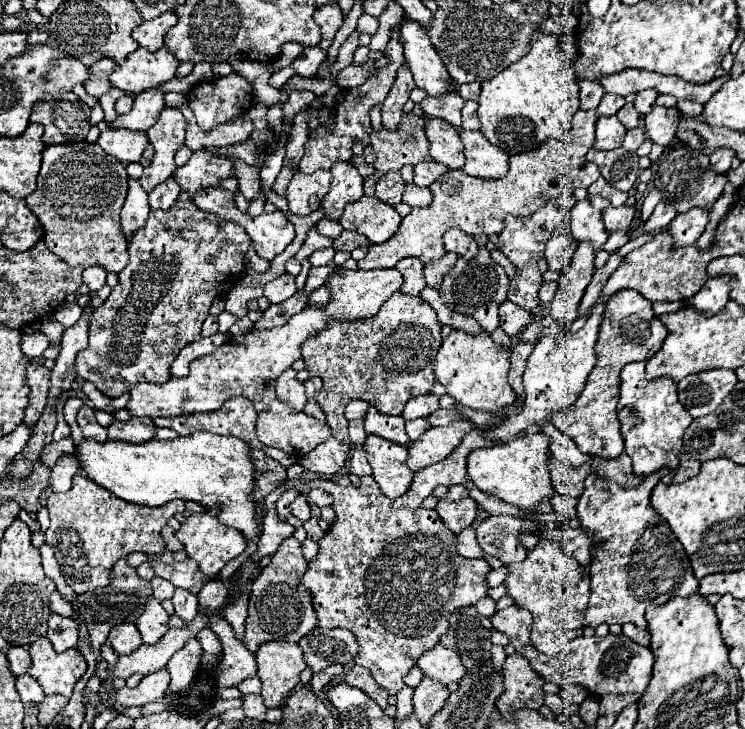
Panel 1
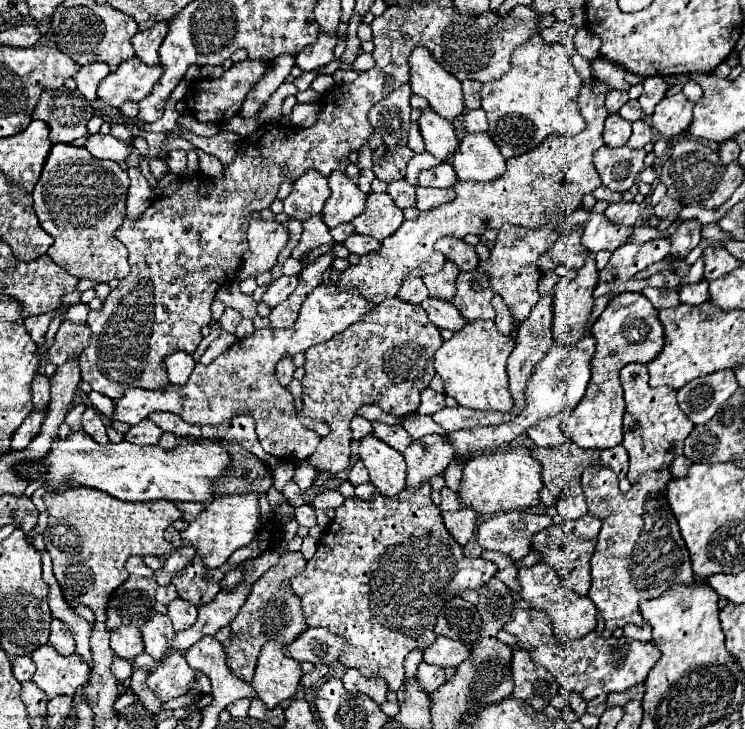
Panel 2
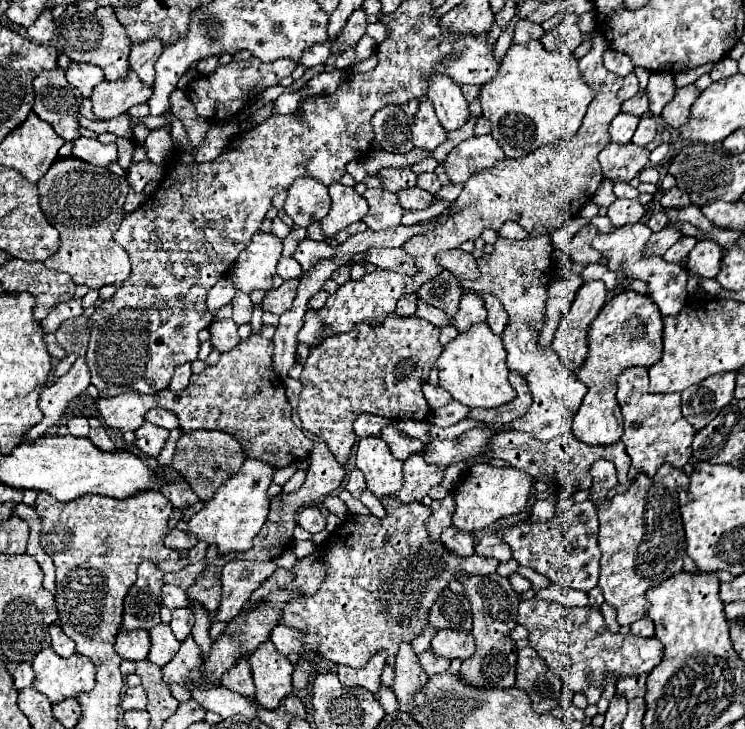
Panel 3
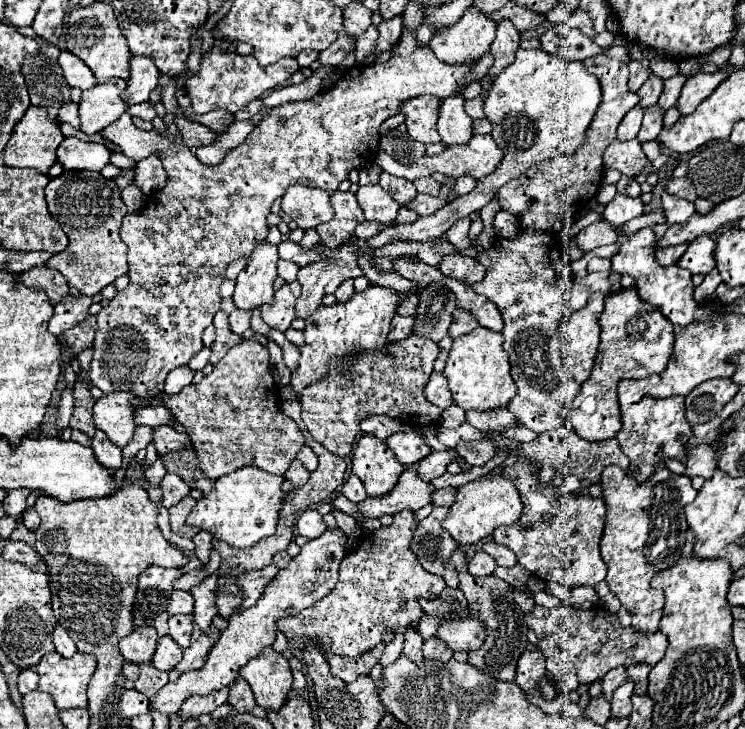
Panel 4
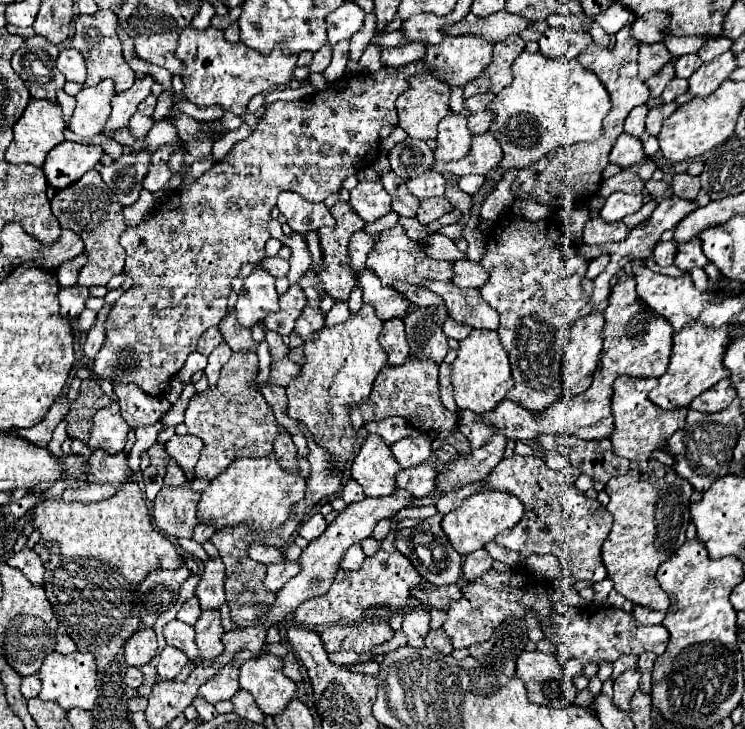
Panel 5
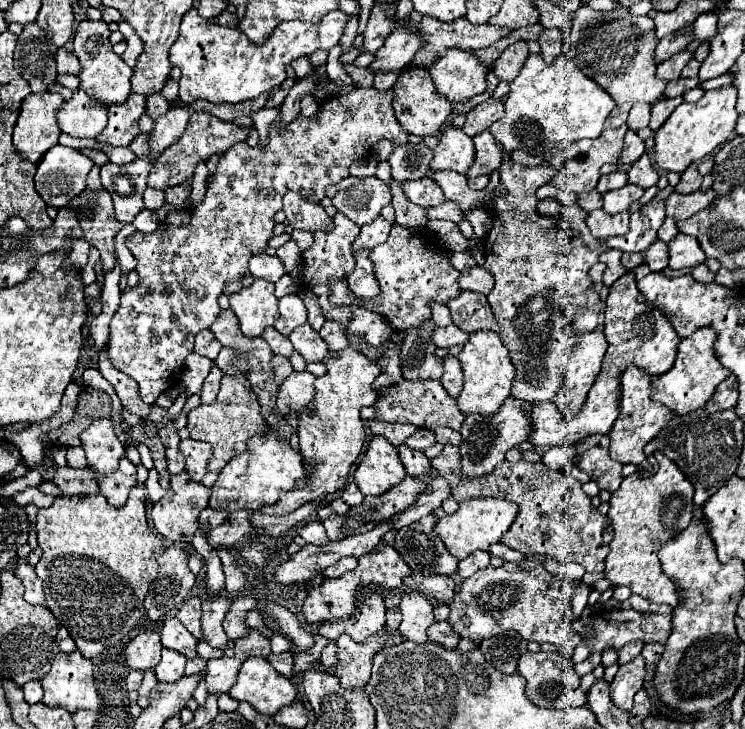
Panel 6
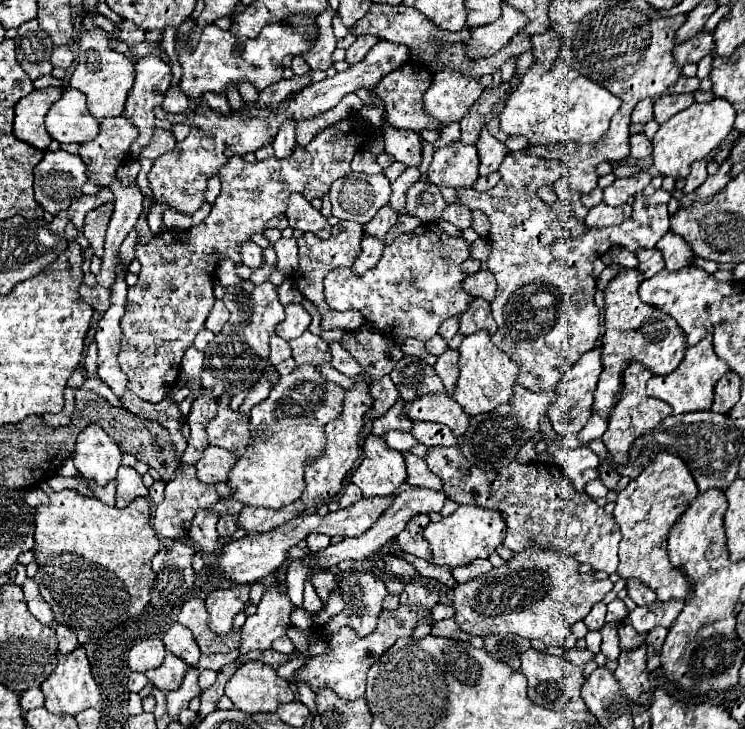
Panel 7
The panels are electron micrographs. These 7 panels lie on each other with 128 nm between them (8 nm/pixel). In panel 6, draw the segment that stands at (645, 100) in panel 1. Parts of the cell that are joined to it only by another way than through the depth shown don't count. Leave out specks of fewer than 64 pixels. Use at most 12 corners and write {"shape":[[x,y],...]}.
{"shape":[[676,78],[664,90],[666,98],[682,96],[698,86],[698,78]]}

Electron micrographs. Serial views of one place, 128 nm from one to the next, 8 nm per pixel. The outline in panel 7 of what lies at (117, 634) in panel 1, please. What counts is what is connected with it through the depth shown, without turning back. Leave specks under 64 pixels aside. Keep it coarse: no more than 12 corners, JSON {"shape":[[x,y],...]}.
{"shape":[[144,638],[128,652],[128,668],[158,668],[166,648],[158,638]]}

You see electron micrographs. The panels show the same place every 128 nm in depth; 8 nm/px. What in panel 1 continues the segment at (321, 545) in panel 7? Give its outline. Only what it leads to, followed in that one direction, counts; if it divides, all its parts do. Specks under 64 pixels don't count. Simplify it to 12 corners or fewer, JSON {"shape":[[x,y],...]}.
{"shape":[[298,494],[290,508],[298,520],[310,518],[310,504]]}

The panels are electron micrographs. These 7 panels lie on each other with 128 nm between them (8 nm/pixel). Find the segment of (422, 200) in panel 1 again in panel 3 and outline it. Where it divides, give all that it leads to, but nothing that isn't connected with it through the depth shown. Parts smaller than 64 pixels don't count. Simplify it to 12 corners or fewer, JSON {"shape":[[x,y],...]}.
{"shape":[[446,184],[434,194],[434,202],[452,204],[460,192],[462,184]]}

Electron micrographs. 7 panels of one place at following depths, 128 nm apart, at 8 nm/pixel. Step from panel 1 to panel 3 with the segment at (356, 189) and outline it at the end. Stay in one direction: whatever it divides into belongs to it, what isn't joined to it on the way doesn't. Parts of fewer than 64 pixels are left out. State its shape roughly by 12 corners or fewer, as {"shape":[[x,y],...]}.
{"shape":[[330,184],[320,220],[326,240],[362,220],[368,204],[354,188]]}

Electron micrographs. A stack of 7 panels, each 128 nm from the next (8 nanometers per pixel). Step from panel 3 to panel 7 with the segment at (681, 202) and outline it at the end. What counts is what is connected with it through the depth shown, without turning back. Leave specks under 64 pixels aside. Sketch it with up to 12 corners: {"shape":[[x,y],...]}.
{"shape":[[708,160],[692,164],[684,192],[696,190],[706,180]]}

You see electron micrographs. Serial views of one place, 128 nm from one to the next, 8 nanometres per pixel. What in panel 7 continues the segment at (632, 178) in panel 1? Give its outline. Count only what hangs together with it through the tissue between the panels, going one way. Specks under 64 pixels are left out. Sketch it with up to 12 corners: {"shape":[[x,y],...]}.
{"shape":[[644,134],[630,136],[630,156],[640,160],[652,154]]}

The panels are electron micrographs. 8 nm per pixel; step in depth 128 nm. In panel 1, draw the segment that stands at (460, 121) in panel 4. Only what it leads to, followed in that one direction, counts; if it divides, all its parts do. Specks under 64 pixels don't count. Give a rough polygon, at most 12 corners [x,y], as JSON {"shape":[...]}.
{"shape":[[404,18],[400,42],[416,86],[446,94],[446,72],[424,26]]}

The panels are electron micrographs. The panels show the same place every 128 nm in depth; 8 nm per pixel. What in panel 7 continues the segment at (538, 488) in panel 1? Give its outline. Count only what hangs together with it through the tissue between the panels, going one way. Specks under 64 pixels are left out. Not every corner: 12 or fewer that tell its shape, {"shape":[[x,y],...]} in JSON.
{"shape":[[476,504],[424,528],[432,564],[488,558],[506,536],[498,510]]}

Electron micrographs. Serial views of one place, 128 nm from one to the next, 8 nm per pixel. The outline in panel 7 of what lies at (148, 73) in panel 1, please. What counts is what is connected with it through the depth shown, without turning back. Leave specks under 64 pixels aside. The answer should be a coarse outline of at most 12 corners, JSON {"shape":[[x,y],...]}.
{"shape":[[66,88],[48,110],[58,142],[84,144],[100,132],[80,90]]}

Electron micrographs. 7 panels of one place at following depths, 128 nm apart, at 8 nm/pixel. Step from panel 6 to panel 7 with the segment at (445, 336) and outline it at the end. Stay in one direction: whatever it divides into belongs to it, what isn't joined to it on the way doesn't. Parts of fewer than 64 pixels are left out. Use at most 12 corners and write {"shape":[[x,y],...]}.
{"shape":[[440,334],[426,342],[432,354],[440,356],[448,350],[446,342]]}

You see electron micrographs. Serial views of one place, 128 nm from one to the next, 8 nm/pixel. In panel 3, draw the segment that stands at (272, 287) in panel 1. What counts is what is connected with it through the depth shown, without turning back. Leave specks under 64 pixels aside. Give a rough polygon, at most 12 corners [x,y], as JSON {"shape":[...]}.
{"shape":[[298,280],[266,292],[264,310],[280,316],[296,296]]}

